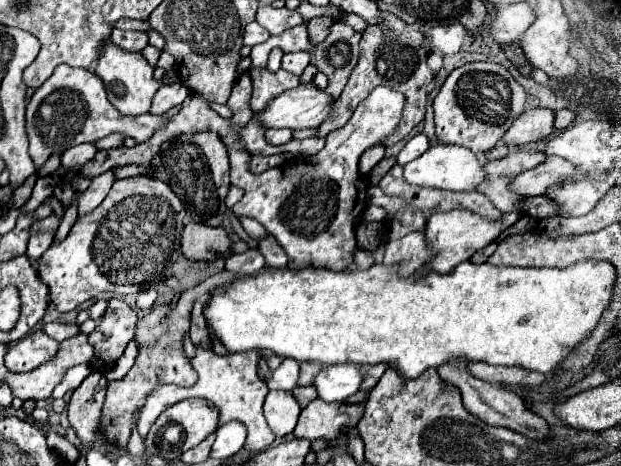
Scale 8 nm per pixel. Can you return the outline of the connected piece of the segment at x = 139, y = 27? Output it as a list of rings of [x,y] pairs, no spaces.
[[[119,19],[113,27],[127,29],[127,31],[149,31],[151,29],[147,21],[135,21],[135,19]]]

